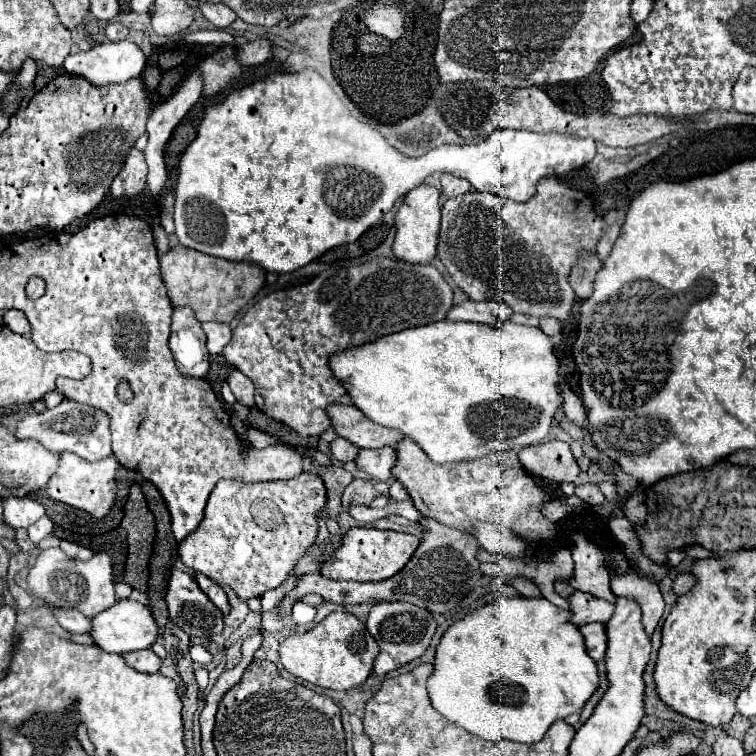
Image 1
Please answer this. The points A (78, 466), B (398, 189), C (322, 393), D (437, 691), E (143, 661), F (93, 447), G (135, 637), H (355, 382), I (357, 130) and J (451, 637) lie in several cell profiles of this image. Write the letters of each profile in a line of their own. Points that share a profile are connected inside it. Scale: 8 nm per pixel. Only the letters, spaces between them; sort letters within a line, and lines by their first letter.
A
B I
C
D J
E
F
G
H

